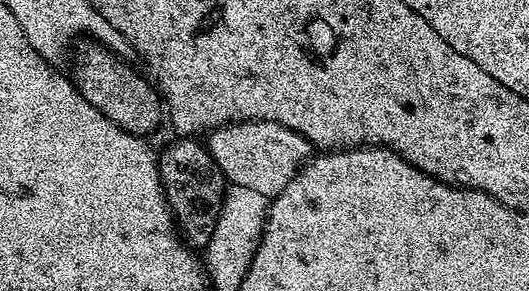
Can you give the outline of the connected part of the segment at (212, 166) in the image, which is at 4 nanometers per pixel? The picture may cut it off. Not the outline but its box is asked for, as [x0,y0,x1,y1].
[159,138,225,250]

